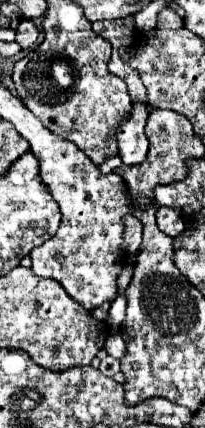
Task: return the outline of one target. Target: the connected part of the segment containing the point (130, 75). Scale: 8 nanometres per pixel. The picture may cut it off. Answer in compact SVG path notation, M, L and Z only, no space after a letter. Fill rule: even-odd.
M134 16L122 20L100 20L92 24L92 30L112 44L112 58L108 62L108 70L120 76L128 84L128 92L134 104L146 102L146 86L142 84L138 72L130 68L130 56L138 44L138 30L134 24Z

